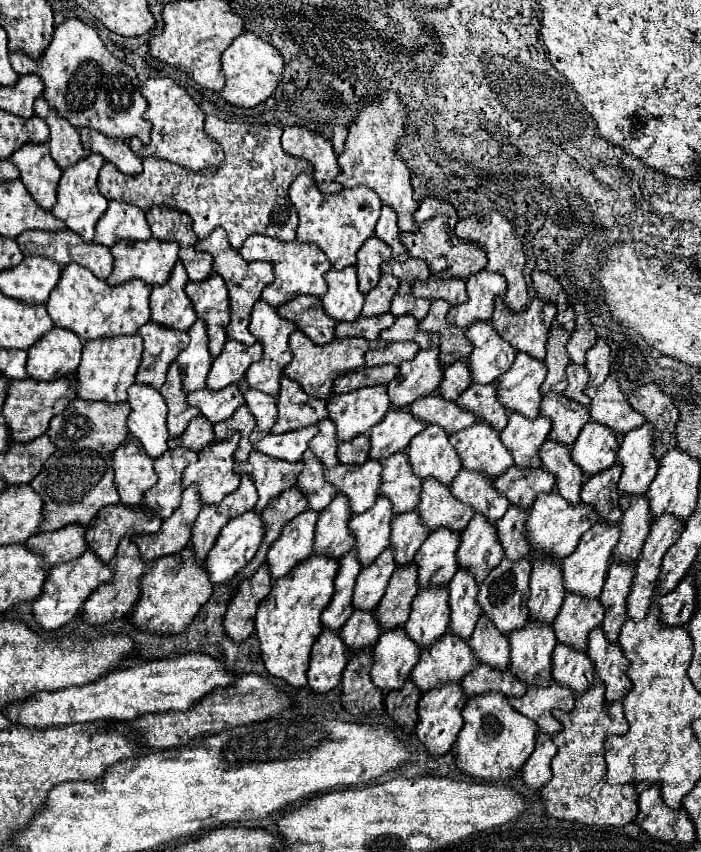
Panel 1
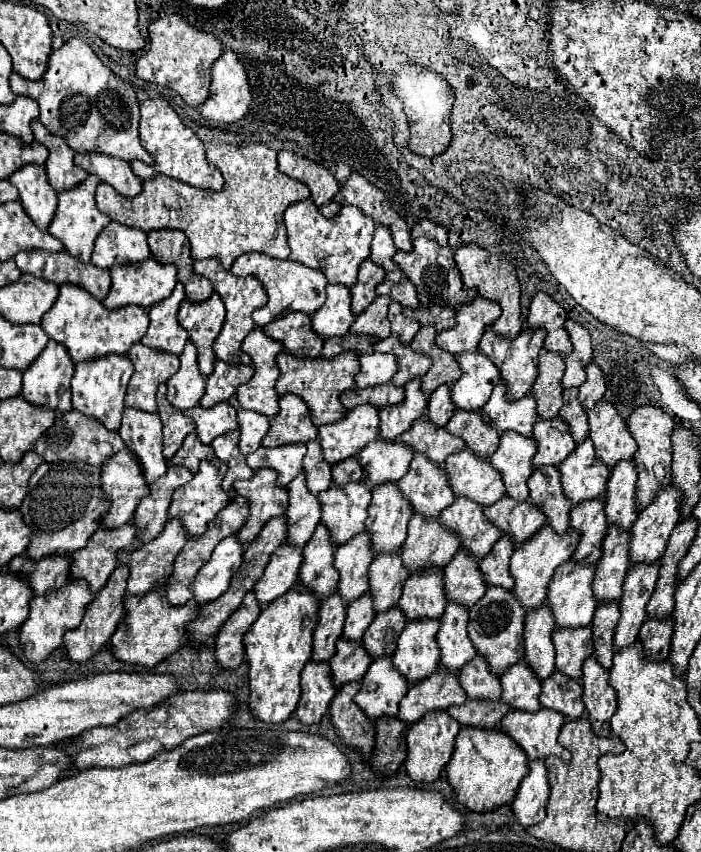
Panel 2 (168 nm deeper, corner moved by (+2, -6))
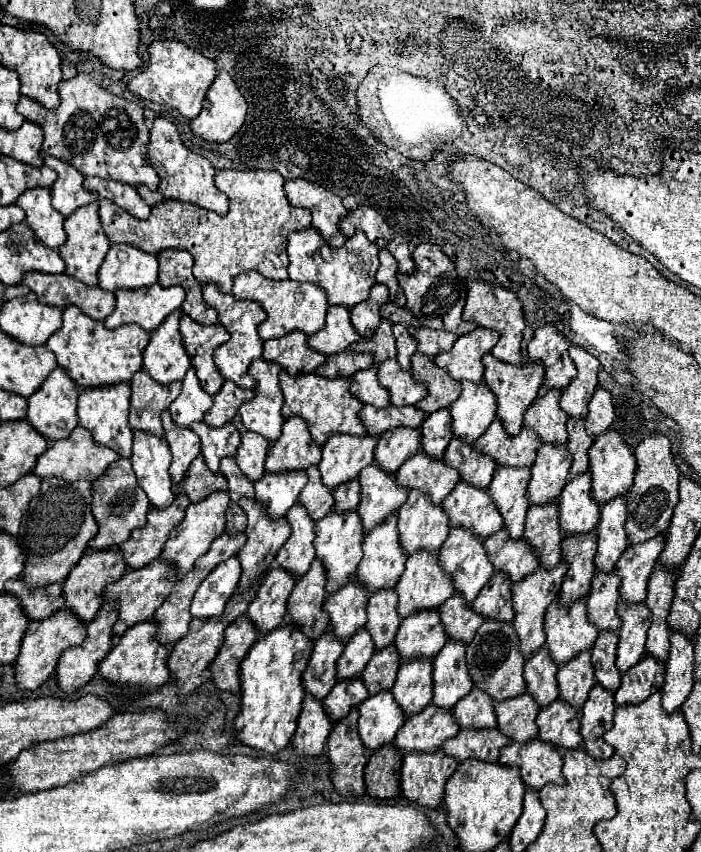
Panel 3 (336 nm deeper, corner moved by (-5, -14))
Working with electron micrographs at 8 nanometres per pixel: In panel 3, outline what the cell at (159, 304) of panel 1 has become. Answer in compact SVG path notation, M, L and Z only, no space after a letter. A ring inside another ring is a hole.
M183 310L169 314L157 330L153 330L151 340L143 352L143 368L161 384L171 384L183 380L191 362L185 352L183 338L179 334L179 320Z

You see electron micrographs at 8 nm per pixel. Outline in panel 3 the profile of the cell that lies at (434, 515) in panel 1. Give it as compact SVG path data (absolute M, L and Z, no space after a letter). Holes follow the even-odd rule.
M419 550L407 558L407 568L395 586L401 618L417 610L437 608L455 592L453 582L449 582L449 574L441 570L437 558L439 554L429 550Z

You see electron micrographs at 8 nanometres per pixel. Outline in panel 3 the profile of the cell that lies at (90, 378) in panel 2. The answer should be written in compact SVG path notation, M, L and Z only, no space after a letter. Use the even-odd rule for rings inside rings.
M121 382L121 386L105 386L105 390L81 390L79 394L79 424L85 426L99 444L105 444L117 450L123 458L131 456L133 430L129 430L129 382Z

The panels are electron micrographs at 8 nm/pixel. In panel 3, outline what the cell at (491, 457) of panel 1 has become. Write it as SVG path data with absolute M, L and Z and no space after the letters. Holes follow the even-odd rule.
M465 480L457 482L441 506L447 512L451 526L465 526L481 538L487 538L489 534L503 528L501 512L497 512L487 488L469 486Z

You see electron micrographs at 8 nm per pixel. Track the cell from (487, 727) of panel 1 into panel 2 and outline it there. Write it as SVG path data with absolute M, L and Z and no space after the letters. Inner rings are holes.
M460 730L456 736L456 748L446 764L446 780L456 794L456 800L472 812L492 812L504 804L510 804L516 796L518 784L528 774L528 762L522 758L522 750L514 746L500 730Z

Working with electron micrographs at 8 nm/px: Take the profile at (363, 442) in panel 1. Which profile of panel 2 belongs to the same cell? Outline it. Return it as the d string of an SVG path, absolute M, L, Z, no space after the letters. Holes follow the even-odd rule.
M346 458L332 466L332 482L338 486L348 484L348 482L358 482L362 476L364 476L364 472L358 466L356 458Z

